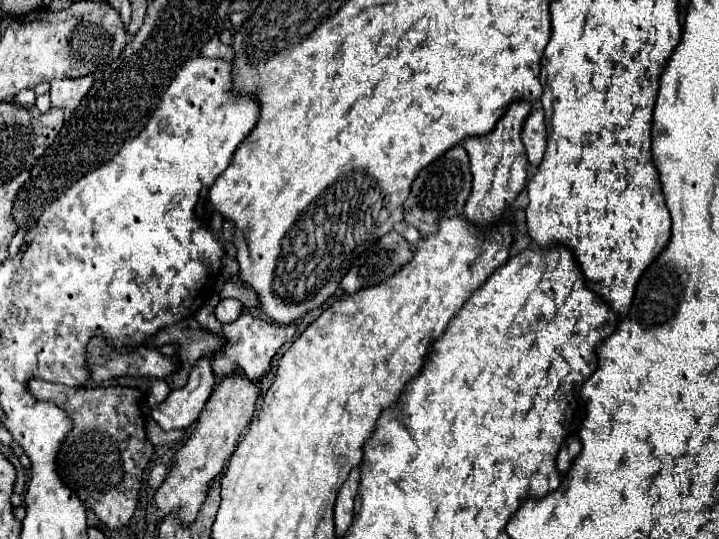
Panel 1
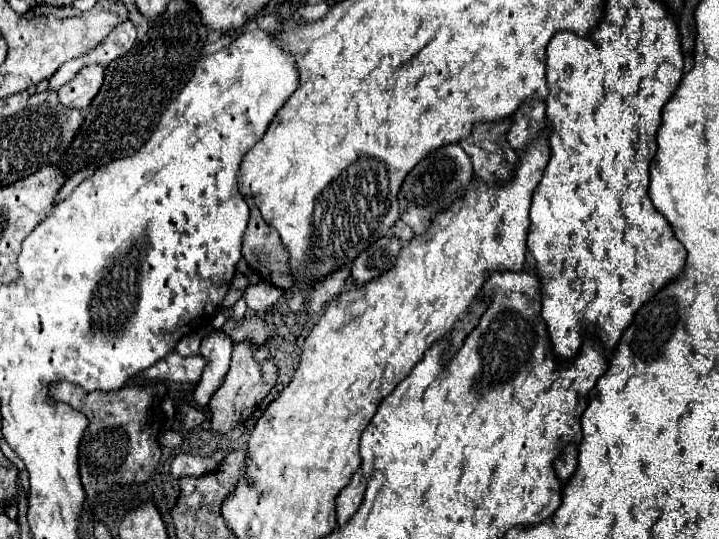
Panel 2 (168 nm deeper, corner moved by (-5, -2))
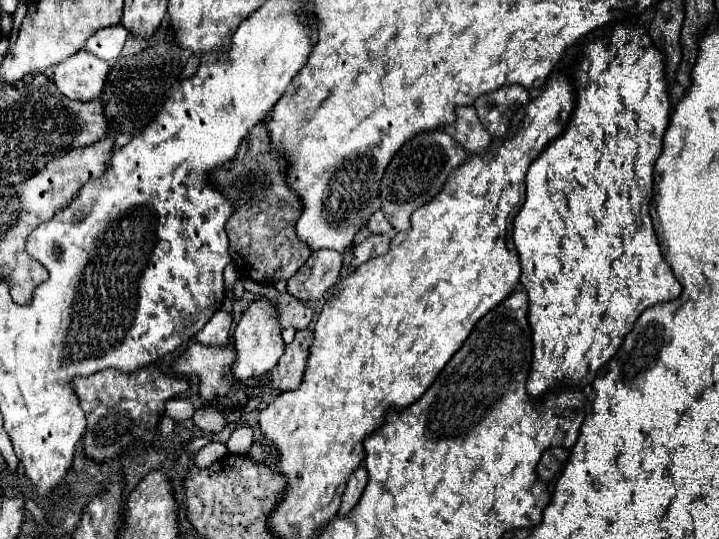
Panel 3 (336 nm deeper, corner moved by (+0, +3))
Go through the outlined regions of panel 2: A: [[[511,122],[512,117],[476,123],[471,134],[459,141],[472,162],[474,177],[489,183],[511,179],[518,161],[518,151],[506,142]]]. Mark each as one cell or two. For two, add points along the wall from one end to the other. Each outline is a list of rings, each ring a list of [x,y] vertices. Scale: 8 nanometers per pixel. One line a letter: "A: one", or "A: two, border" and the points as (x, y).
A: one

